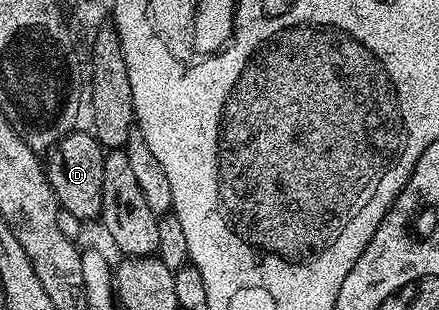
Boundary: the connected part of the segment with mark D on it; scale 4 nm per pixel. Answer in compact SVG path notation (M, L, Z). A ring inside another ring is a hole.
M73 129L47 152L46 170L48 184L54 189L56 201L61 208L70 210L80 220L100 219L102 209L102 169L105 148L100 146L91 130Z

